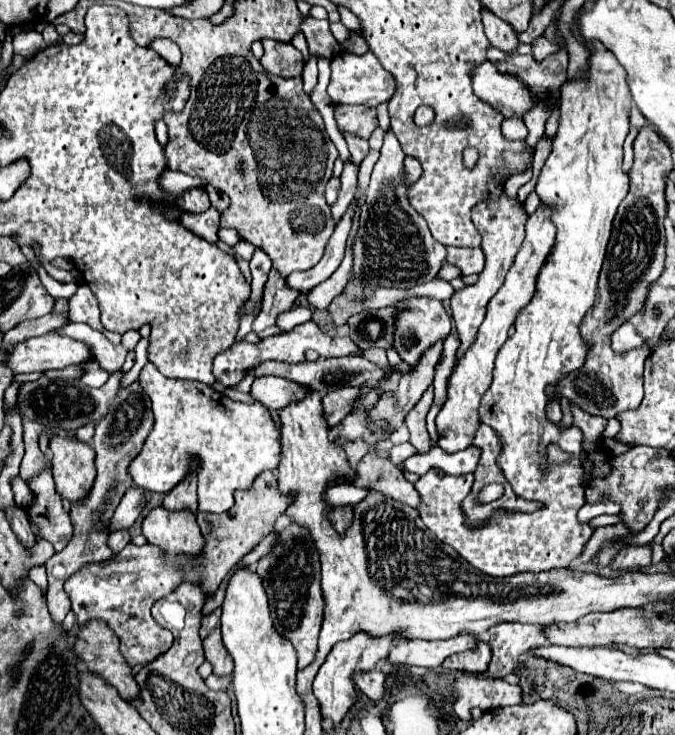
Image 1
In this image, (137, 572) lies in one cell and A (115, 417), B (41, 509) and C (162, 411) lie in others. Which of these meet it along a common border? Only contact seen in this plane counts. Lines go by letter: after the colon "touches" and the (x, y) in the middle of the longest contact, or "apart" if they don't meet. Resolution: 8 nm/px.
A: touches (76, 572)
B: apart
C: touches (234, 495)

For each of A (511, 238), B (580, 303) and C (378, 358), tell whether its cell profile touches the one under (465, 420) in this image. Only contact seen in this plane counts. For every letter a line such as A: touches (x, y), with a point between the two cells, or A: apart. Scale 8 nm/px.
A: touches (496, 292)
B: touches (539, 269)
C: apart

